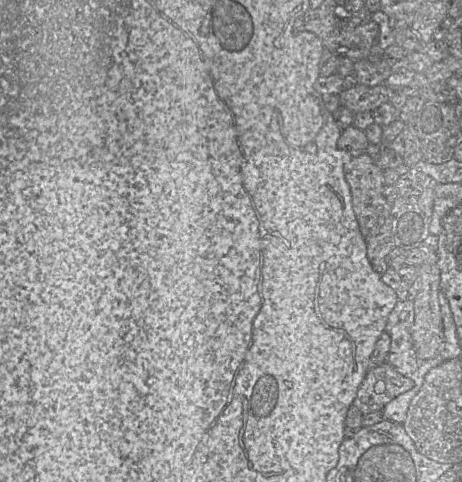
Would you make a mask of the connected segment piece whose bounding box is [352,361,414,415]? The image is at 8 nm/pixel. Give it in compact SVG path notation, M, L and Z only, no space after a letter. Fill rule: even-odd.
M386 361L368 369L352 404L363 415L383 410L388 402L413 386L412 380L404 377Z

